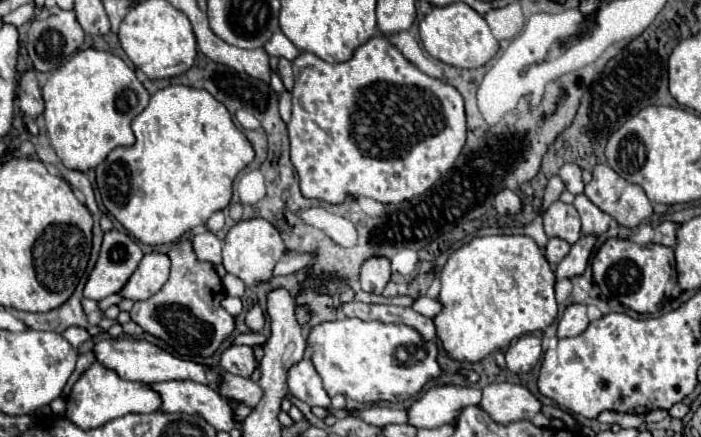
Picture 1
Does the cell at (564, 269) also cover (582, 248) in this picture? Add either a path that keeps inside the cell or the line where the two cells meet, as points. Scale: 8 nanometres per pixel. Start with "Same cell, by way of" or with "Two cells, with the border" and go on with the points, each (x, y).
Same cell, by way of (578, 263)

